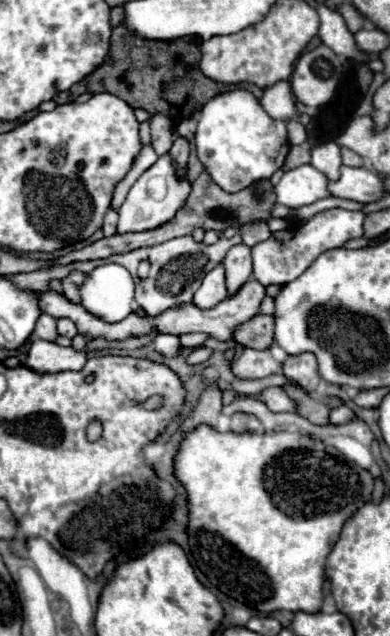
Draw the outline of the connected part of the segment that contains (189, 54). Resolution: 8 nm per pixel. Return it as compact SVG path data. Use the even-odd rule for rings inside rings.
M116 26L112 30L110 38L110 52L106 60L90 74L86 80L74 84L66 94L56 94L56 104L68 104L70 94L72 100L78 98L78 94L90 92L100 94L108 92L114 94L132 108L142 108L150 114L166 114L170 118L176 118L178 122L184 118L194 116L212 96L220 94L222 88L228 88L224 84L214 84L206 80L198 68L200 60L200 38L182 38L182 40L142 40L134 34L130 34L124 26ZM194 92L194 98L190 98ZM200 102L200 104L196 104Z

